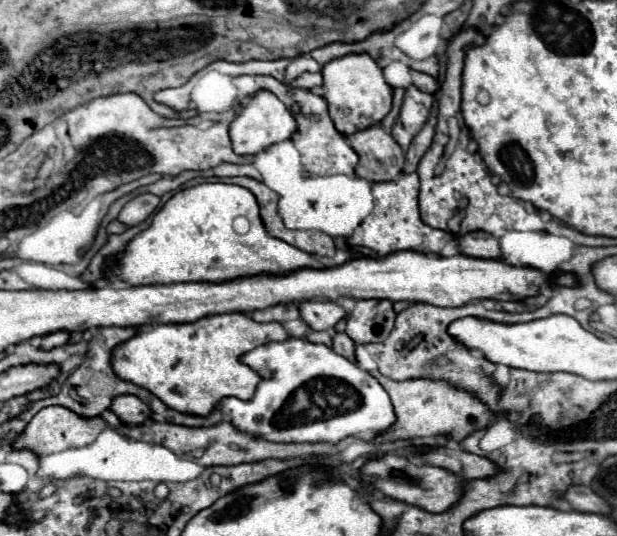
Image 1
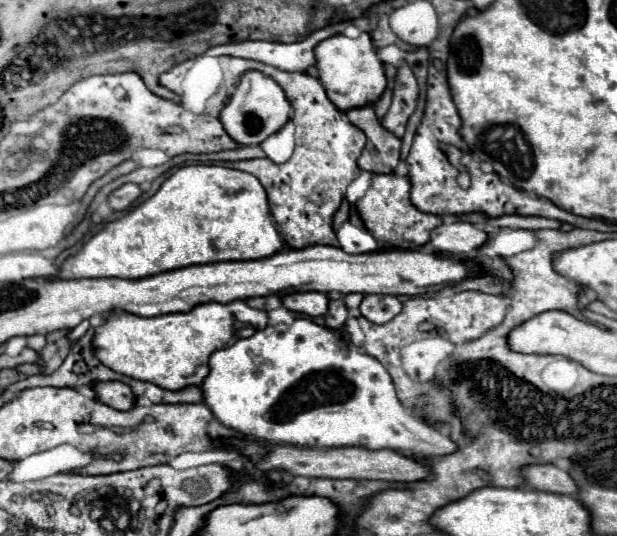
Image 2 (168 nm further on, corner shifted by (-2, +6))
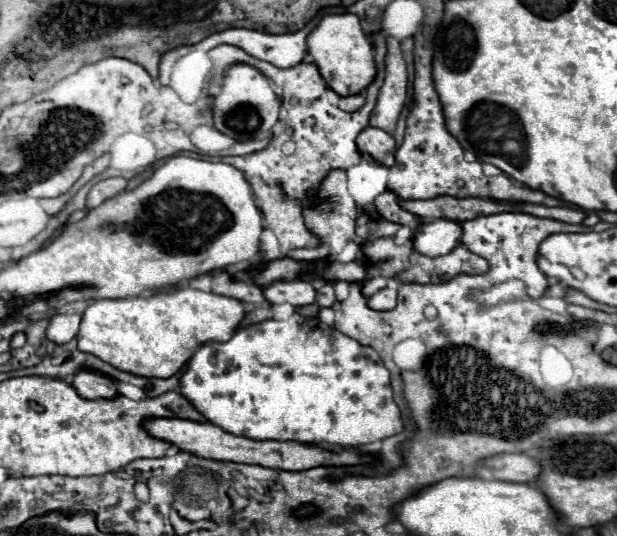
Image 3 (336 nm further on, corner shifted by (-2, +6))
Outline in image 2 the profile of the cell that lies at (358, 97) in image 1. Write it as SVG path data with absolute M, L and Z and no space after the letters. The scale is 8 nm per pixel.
M363 32L357 38L337 34L327 40L321 40L315 46L315 58L317 58L315 66L319 72L319 80L323 82L329 100L343 112L347 112L349 108L361 108L373 104L385 90L387 80L385 80L383 64L377 58L371 36L367 32Z

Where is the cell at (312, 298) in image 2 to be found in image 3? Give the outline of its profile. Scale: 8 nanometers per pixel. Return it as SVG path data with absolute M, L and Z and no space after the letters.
M291 280L291 282L275 282L263 288L265 298L271 304L291 304L291 306L309 306L315 302L315 288L305 280Z

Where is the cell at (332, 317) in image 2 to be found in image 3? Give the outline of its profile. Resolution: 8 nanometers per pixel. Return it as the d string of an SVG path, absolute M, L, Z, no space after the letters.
M323 284L321 288L317 288L317 304L321 308L331 308L335 302L337 302L337 298L335 298L331 284Z

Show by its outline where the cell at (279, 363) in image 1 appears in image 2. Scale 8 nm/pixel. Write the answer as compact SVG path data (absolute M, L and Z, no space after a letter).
M297 318L291 328L285 324L267 326L249 338L237 340L229 348L215 350L209 356L209 374L199 388L205 406L221 420L221 424L257 440L309 448L391 448L415 452L421 458L443 456L455 450L447 432L427 426L399 402L393 380L377 358L363 354L349 338L327 326L319 326L309 318Z

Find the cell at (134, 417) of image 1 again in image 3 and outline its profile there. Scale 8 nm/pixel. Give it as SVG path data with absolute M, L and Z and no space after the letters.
M81 370L75 376L73 386L79 392L79 396L83 396L87 400L97 400L97 398L113 400L119 394L117 386L115 386L115 382L111 378L107 378L103 374L97 374L93 370Z

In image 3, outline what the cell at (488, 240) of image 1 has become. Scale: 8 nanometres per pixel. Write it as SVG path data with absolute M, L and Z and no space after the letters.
M431 220L421 224L413 234L413 246L425 256L449 254L461 242L463 230L459 222L453 220Z

